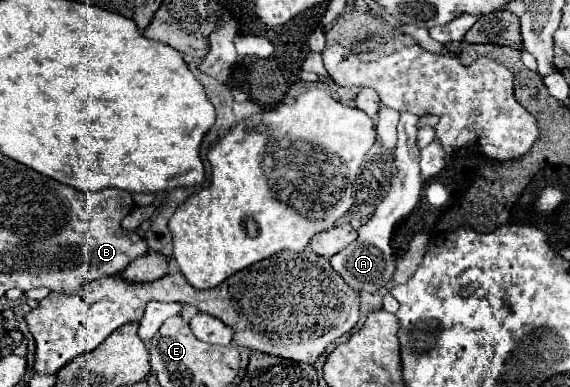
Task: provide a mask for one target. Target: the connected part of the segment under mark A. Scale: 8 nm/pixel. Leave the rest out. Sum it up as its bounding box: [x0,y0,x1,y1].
[330,111,422,293]

